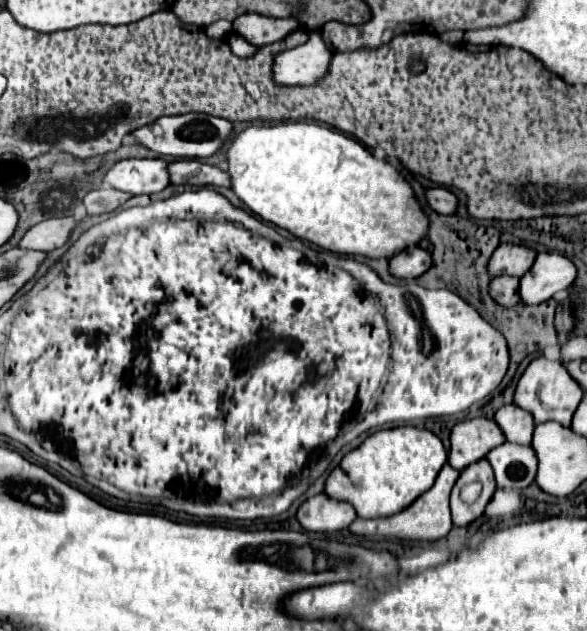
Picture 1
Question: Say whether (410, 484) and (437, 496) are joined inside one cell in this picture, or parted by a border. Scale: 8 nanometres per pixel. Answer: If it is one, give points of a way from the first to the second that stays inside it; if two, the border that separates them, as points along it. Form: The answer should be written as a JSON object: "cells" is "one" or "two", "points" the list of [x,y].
{"cells":"two","points":[[357,518],[382,518],[405,510],[421,494],[424,494],[429,488],[433,487],[441,468],[448,463]]}

